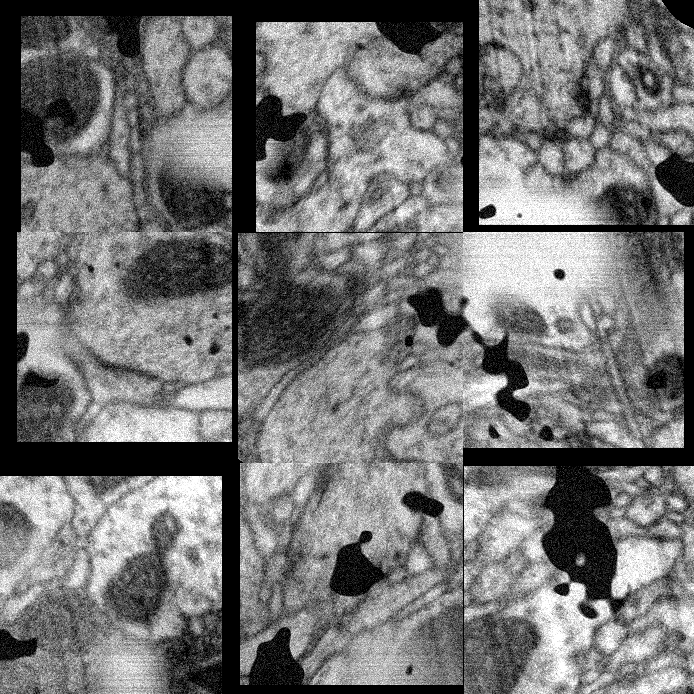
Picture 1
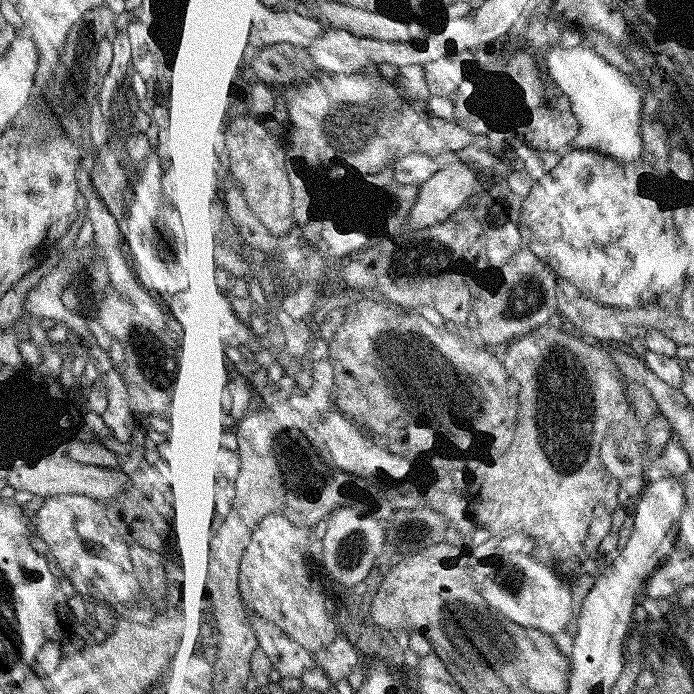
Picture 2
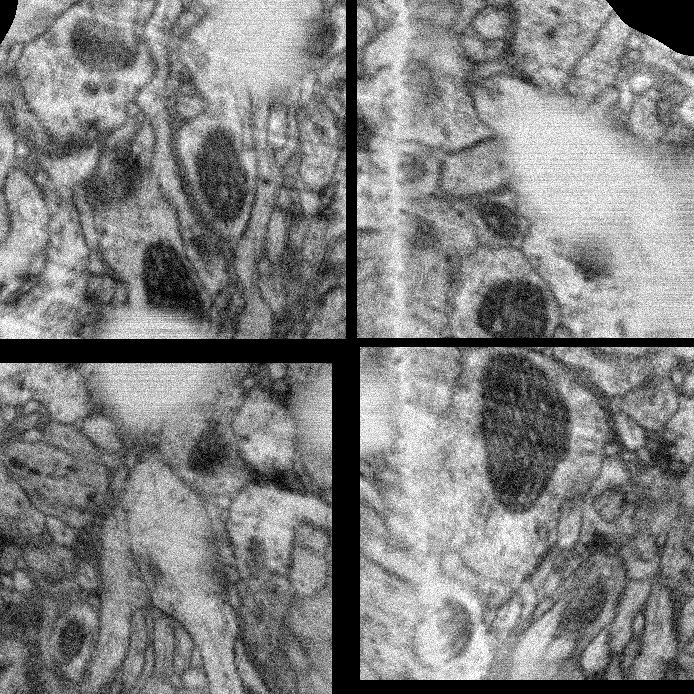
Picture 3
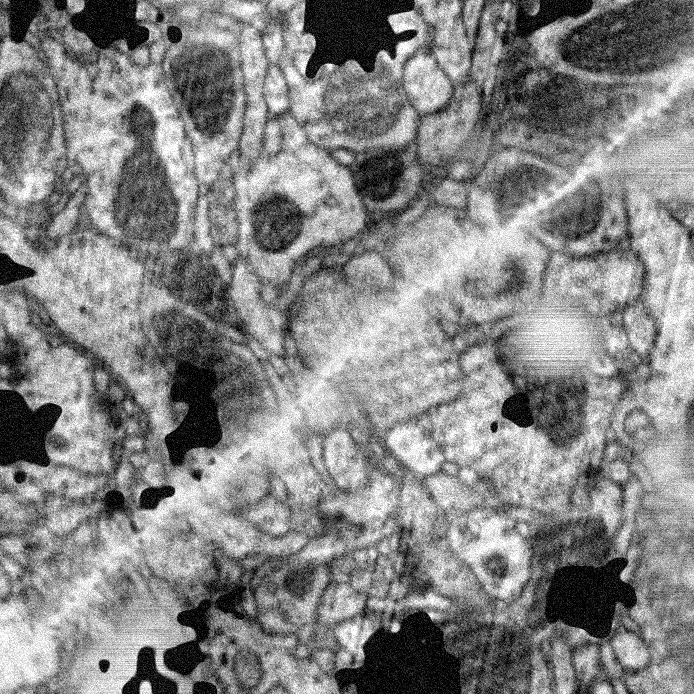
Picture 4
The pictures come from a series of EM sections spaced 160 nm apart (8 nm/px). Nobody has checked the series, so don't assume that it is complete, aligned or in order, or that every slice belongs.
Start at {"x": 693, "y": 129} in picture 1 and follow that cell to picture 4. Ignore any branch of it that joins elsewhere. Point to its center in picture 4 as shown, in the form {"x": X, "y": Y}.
{"x": 251, "y": 12}

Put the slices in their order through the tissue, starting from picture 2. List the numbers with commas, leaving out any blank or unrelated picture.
2, 3, 4, 1

